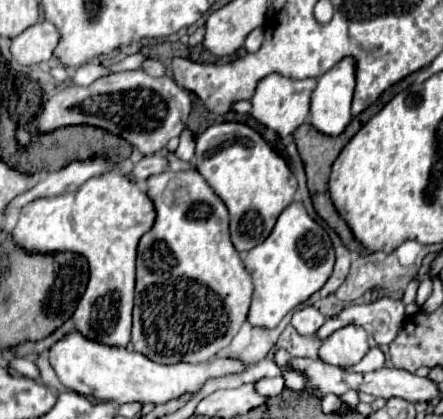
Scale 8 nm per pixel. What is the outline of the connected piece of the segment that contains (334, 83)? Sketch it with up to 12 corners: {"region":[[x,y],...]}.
{"region":[[355,61],[317,79],[311,125],[337,137],[351,123]]}

